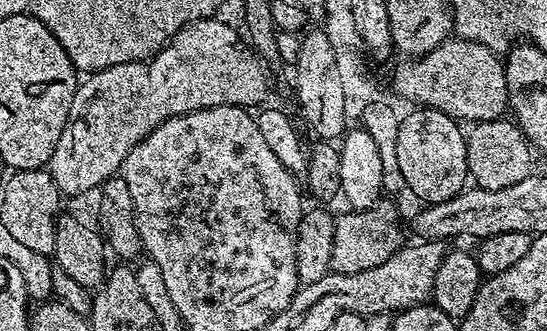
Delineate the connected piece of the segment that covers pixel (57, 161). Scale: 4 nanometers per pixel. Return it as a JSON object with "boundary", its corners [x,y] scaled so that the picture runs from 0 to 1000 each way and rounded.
{"boundary":[[[397,57],[358,60],[335,79],[300,145],[271,181],[196,199],[179,218],[161,221],[143,251],[130,308],[126,366],[115,405],[108,405],[101,465],[93,465],[86,498],[93,538],[113,586],[121,595],[141,592],[168,568],[170,577],[183,571],[194,544],[223,517],[232,465],[239,465],[243,444],[314,350],[333,350],[386,320],[464,320],[479,311],[475,302],[492,278],[486,184],[453,130],[433,133],[431,91],[415,63]]]}

